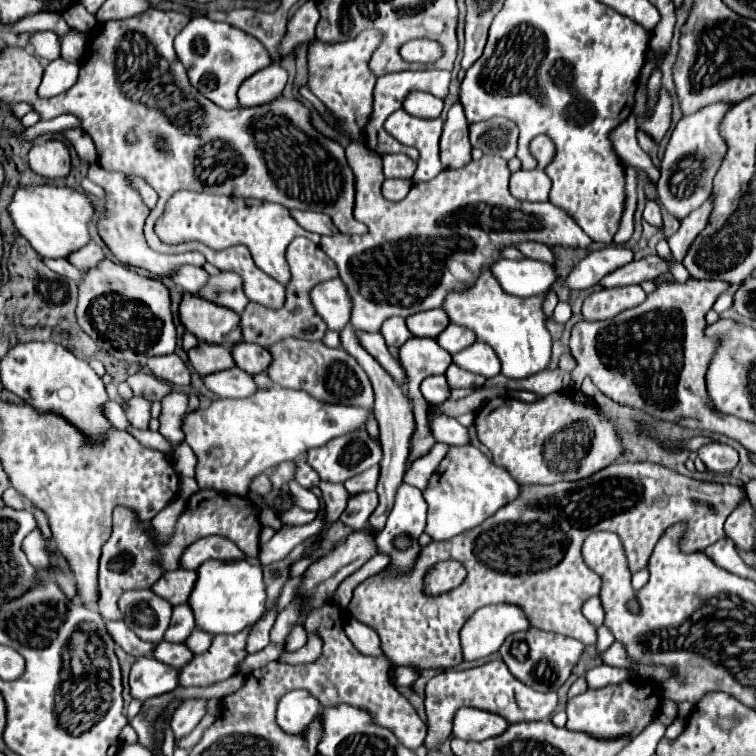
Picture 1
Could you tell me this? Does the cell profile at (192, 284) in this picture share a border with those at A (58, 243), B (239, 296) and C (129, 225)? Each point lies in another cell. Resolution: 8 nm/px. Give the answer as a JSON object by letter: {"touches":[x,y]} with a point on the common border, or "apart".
{"A":"apart","B":{"touches":[203,283]},"C":{"touches":[185,263]}}

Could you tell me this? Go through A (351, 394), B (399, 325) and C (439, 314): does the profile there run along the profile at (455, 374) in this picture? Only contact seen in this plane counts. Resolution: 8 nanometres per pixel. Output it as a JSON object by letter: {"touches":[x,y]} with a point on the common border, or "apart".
{"A":"apart","B":"apart","C":"apart"}

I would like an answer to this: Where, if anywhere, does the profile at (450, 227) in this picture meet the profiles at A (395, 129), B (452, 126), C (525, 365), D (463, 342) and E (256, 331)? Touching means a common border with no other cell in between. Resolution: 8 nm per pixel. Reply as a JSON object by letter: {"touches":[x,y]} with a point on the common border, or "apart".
{"A":{"touches":[429,179]},"B":{"touches":[457,169]},"C":{"touches":[446,297]},"D":"apart","E":{"touches":[330,259]}}

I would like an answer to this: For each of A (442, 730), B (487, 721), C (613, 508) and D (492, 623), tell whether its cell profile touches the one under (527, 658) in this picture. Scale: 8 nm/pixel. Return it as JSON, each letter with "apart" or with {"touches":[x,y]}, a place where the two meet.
{"A":{"touches":[520,680]},"B":"apart","C":{"touches":[558,634]},"D":{"touches":[510,635]}}

